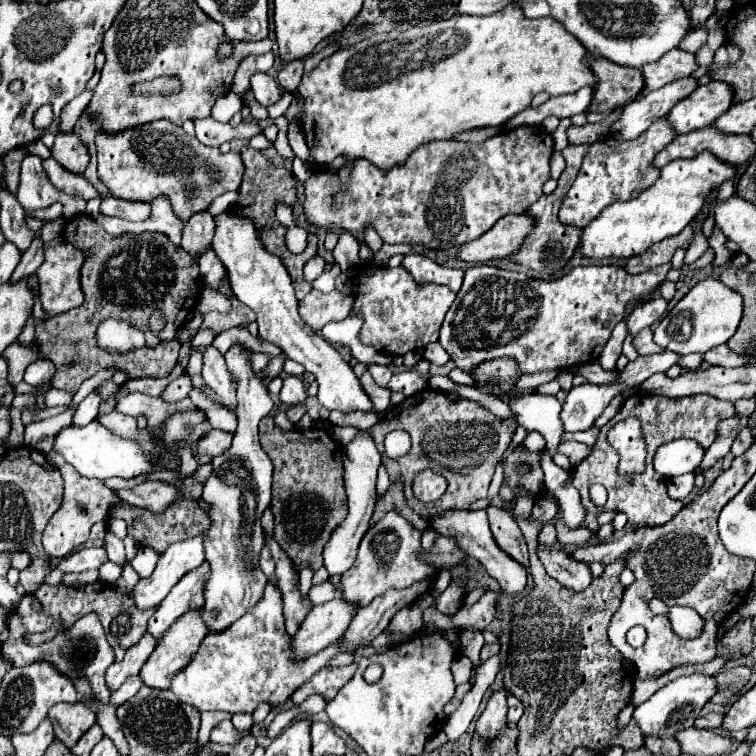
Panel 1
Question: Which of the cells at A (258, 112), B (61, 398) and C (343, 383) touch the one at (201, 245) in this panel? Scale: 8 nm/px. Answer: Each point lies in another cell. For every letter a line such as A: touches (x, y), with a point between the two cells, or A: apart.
A: apart
B: apart
C: touches (214, 233)

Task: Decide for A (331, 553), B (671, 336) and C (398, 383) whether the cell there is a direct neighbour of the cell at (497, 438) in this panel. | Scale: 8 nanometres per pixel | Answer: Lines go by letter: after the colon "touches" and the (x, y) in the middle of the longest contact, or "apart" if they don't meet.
A: touches (375, 445)
B: apart
C: touches (417, 392)

